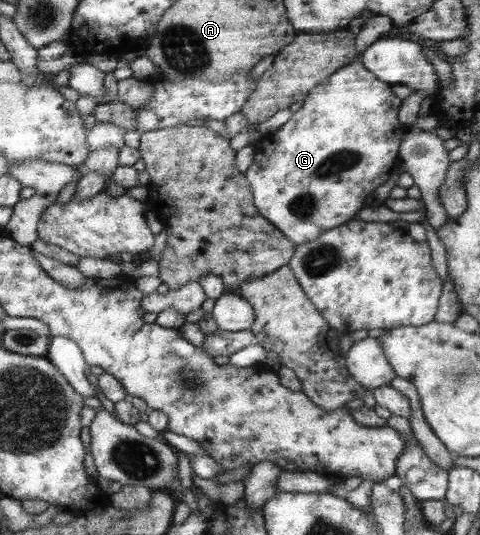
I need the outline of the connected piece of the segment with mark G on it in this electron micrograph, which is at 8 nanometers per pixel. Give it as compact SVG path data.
M361 61L331 73L312 87L302 107L292 113L277 132L256 142L252 163L243 175L250 183L257 210L283 232L294 247L350 221L358 210L367 206L363 204L364 198L381 186L396 167L398 145L406 131L399 119L400 109L401 99L393 94L389 83L379 80Z

